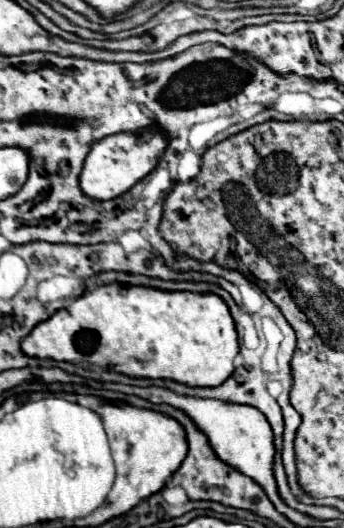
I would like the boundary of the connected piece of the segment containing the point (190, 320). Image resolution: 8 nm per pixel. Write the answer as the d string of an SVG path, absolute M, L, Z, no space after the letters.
M109 284L87 290L81 298L67 304L67 308L57 310L49 320L37 324L21 342L21 350L29 358L51 358L73 364L87 362L131 378L163 378L191 388L213 388L231 376L239 344L229 308L215 294L161 292L153 288Z

